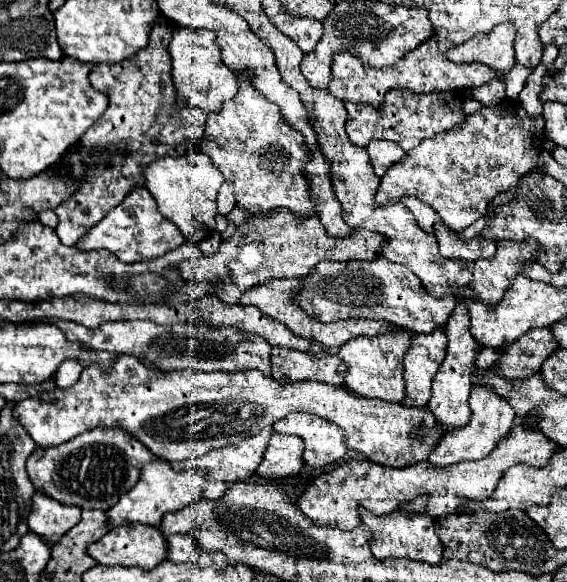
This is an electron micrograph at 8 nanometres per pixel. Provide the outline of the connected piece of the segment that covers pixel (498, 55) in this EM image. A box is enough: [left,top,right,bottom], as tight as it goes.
[449,25,515,73]

